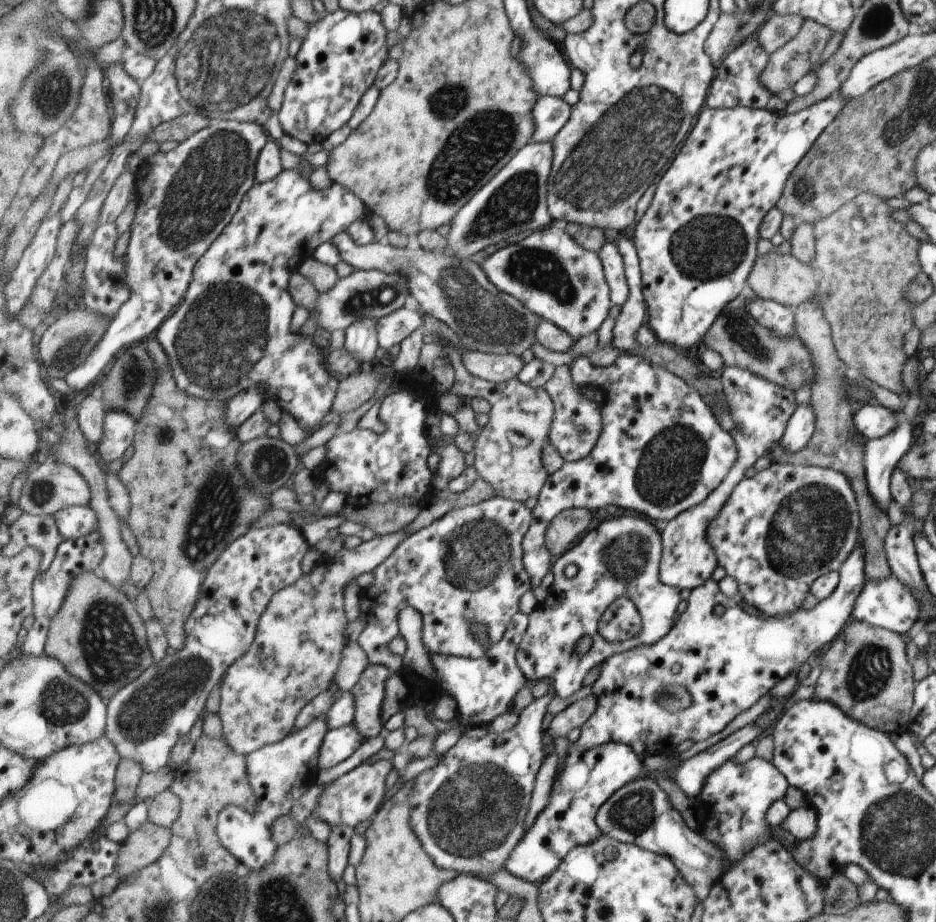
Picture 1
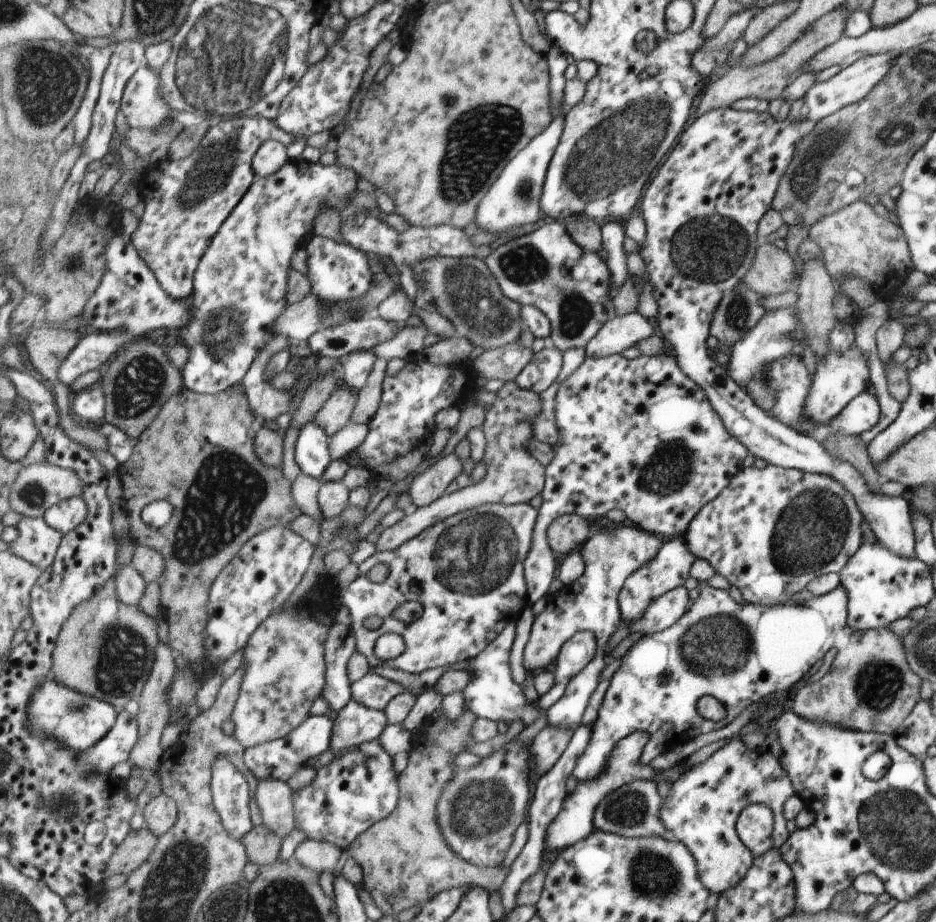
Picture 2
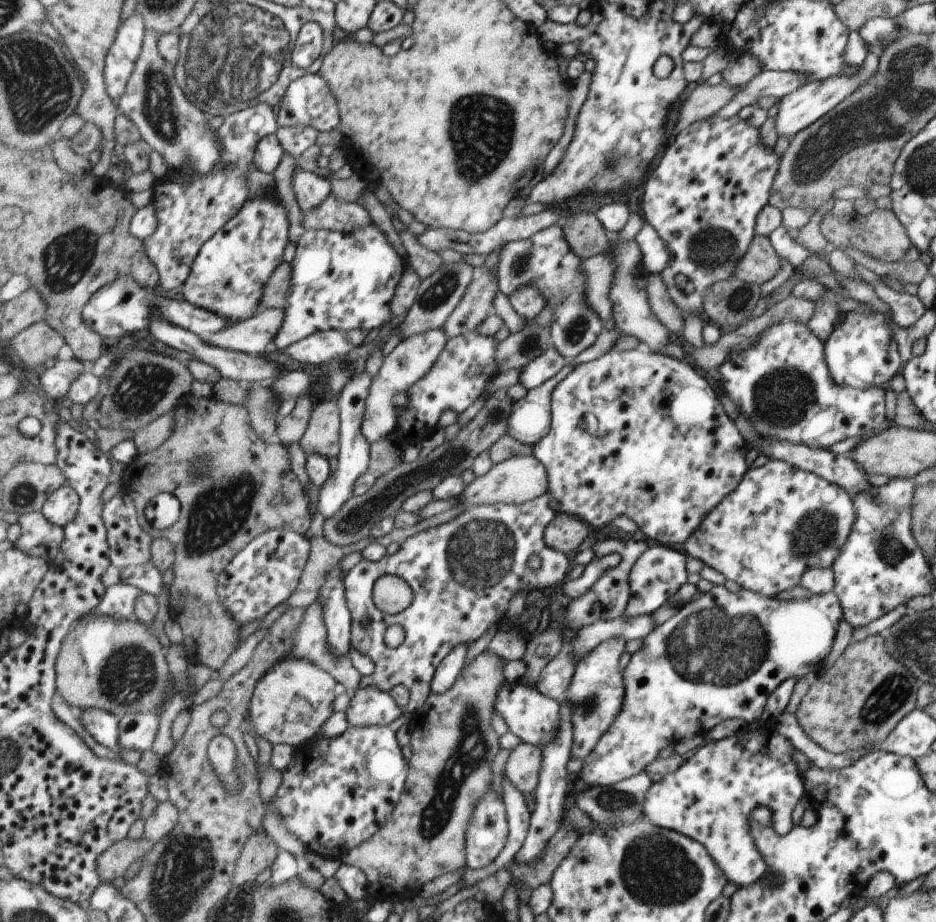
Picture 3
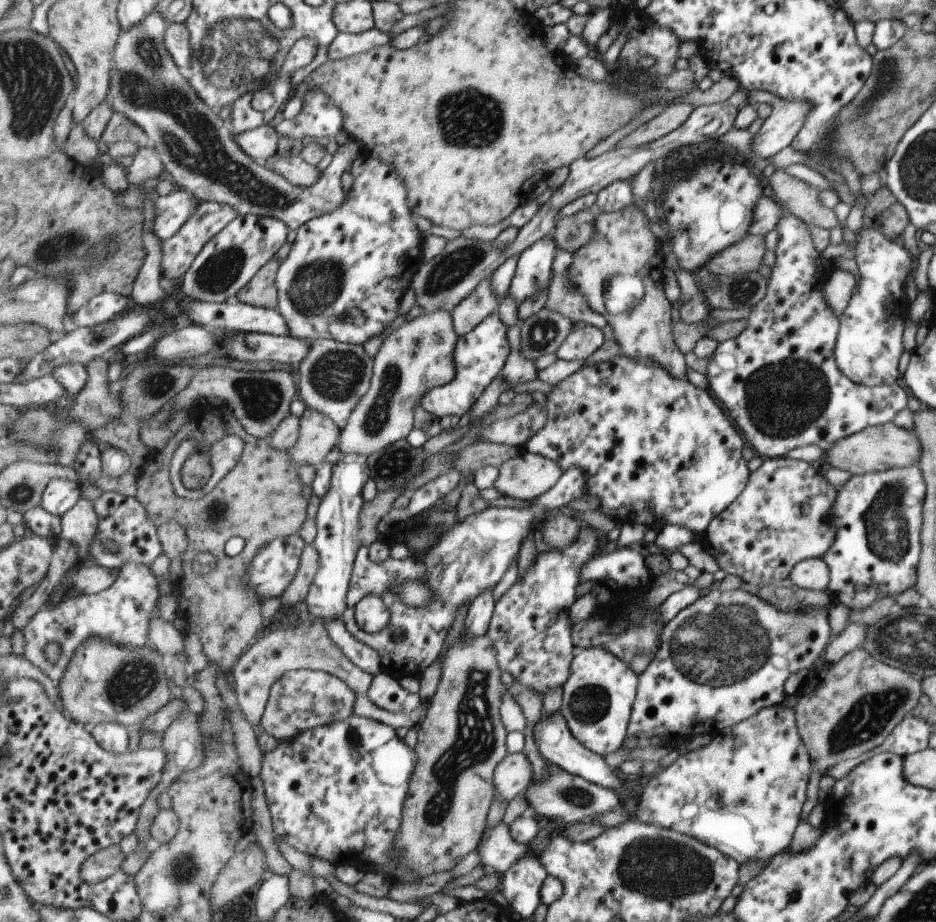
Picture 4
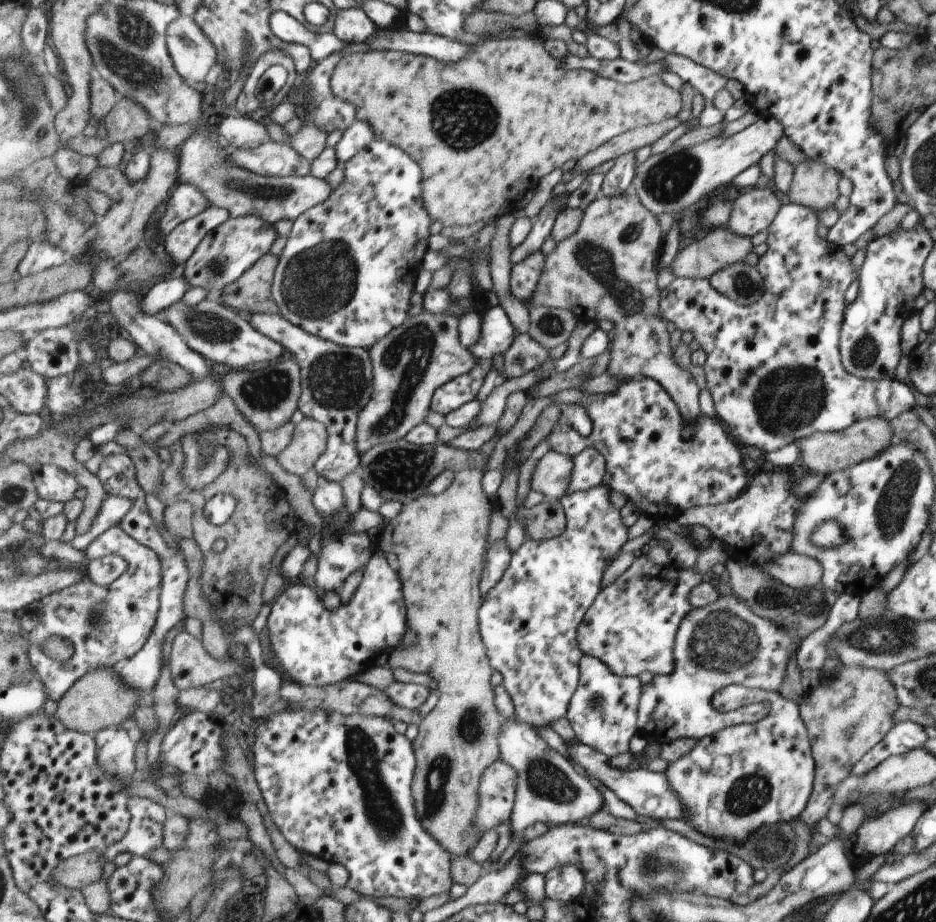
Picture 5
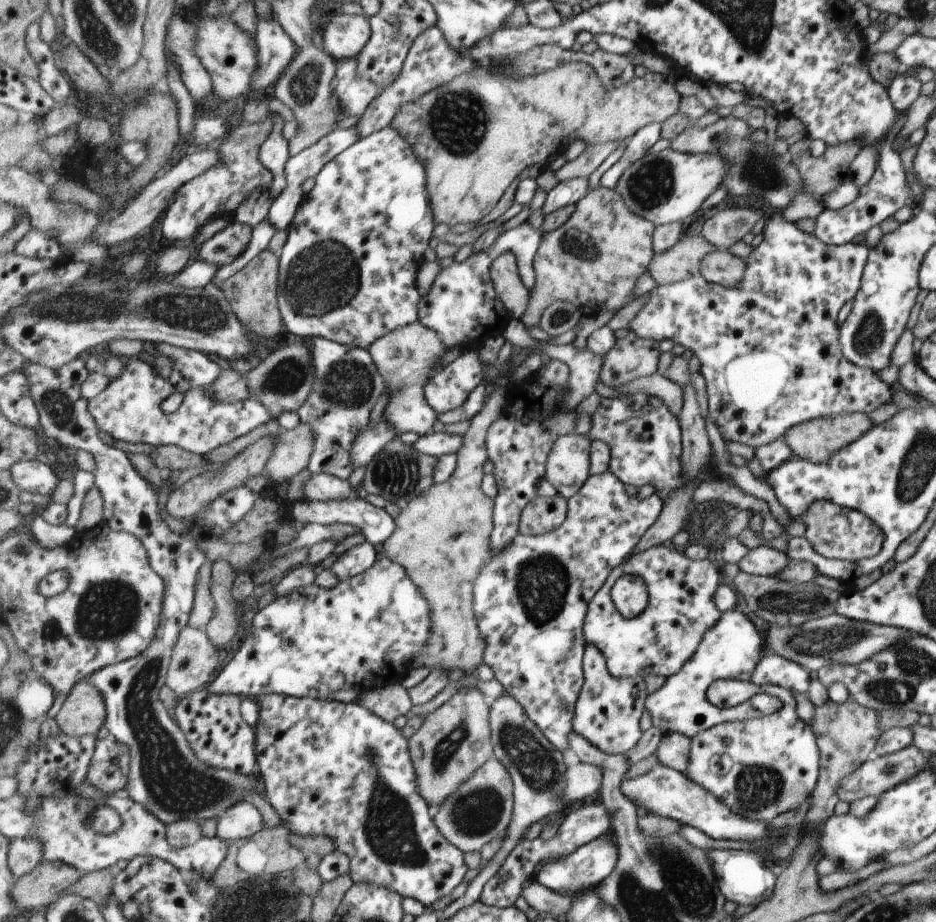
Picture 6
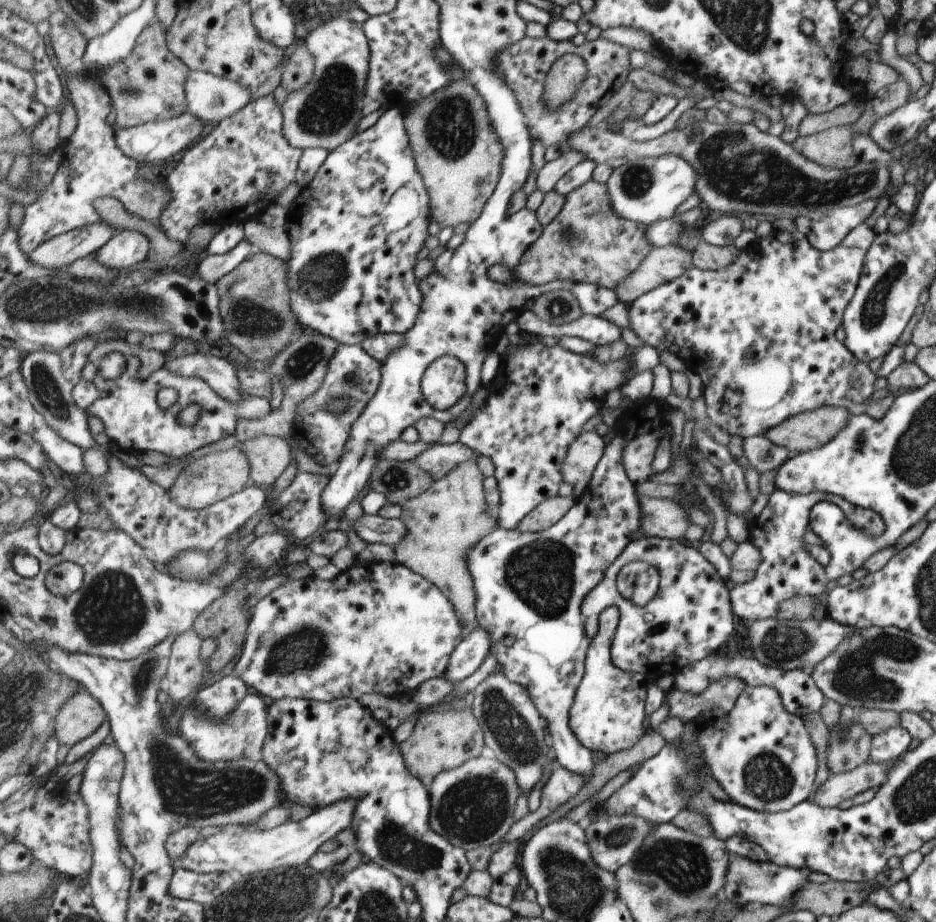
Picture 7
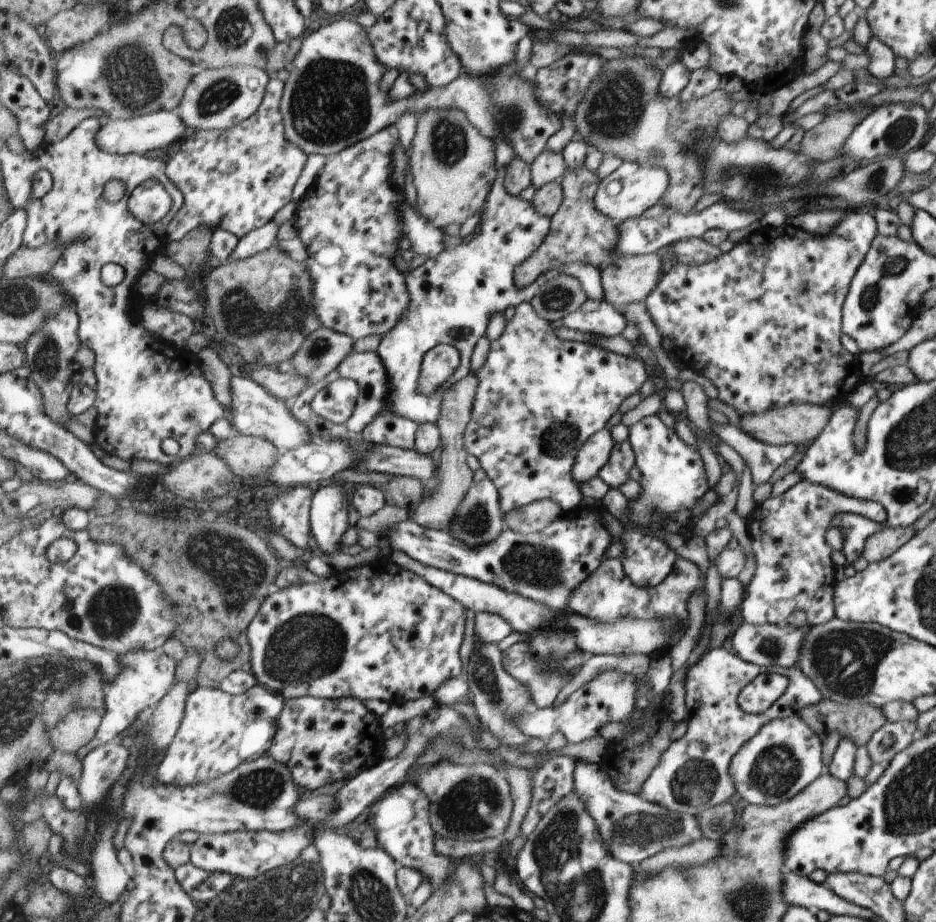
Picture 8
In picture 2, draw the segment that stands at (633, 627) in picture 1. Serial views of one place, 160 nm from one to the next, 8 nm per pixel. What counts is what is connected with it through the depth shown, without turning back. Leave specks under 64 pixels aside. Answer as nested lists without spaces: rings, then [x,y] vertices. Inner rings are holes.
[[[684,533],[665,539],[658,554],[625,580],[625,585],[619,591],[619,612],[622,616],[622,624],[610,643],[607,659],[610,658],[614,647],[627,636],[630,624],[645,612],[650,602],[672,588],[681,587],[687,577],[690,576],[689,569],[697,558],[691,554],[683,536],[685,536]]]

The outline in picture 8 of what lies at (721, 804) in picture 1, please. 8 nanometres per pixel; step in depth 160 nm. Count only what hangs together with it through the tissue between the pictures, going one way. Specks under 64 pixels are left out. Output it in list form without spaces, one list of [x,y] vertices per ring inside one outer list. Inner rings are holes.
[[[779,673],[758,674],[737,694],[737,706],[750,715],[763,713],[785,690],[788,678]],[[799,714],[764,722],[751,738],[743,741],[728,762],[729,778],[734,784],[735,792],[745,802],[759,806],[772,807],[791,799],[813,783],[818,776],[823,776],[827,772],[827,766],[823,764],[822,757],[824,737],[823,734],[816,733]]]

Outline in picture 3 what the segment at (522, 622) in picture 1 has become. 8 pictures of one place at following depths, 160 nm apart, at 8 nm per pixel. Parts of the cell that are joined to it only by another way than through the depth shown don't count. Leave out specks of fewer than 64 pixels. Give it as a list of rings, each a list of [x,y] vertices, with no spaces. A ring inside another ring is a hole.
[[[520,682],[502,684],[494,710],[500,714],[510,726],[510,731],[518,736],[523,743],[541,745],[543,749],[557,735],[560,727],[561,703],[550,696],[545,696],[537,687],[531,687]]]

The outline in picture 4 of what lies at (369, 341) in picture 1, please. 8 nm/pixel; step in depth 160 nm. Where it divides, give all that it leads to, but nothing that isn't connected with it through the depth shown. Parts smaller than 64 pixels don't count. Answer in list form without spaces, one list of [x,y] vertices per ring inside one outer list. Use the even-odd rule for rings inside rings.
[[[353,453],[334,464],[330,491],[322,498],[318,510],[318,535],[314,545],[320,552],[320,569],[306,598],[306,606],[310,614],[324,621],[341,619],[348,609],[348,590],[362,547],[360,512],[365,504],[364,488],[370,479],[368,458]]]

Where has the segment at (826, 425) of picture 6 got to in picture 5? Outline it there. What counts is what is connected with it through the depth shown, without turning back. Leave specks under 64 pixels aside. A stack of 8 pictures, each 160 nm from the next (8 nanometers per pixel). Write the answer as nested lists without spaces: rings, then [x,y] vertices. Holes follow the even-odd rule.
[[[875,417],[850,424],[849,427],[839,432],[815,431],[813,435],[798,440],[796,444],[800,450],[800,464],[805,465],[814,473],[822,472],[827,475],[872,459],[889,448],[892,440],[894,438],[890,423],[884,418]]]

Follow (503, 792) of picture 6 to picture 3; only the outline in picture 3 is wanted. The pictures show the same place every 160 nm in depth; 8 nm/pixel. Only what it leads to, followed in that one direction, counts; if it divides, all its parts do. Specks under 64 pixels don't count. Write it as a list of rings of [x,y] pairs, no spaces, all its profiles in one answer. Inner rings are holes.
[[[522,742],[511,752],[505,764],[505,774],[523,794],[536,792],[542,778],[543,752],[541,745]]]

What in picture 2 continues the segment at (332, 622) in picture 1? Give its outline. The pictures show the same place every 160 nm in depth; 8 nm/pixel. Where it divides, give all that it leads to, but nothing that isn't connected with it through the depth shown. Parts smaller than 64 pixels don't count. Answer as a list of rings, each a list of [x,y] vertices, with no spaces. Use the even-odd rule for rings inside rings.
[[[515,381],[504,382],[495,396],[480,425],[487,440],[485,456],[479,461],[486,467],[483,480],[477,485],[469,485],[450,495],[445,494],[433,504],[415,508],[413,512],[407,513],[398,523],[381,531],[375,542],[375,550],[381,553],[397,550],[408,540],[435,526],[435,523],[464,510],[487,503],[506,505],[528,503],[535,496],[542,494],[546,486],[546,466],[534,457],[528,449],[528,444],[533,439],[534,421],[542,411],[544,400],[540,393],[521,388]],[[304,595],[296,605],[281,607],[278,611],[272,612],[272,615],[257,627],[244,648],[241,664],[244,665],[245,674],[231,720],[234,722],[234,737],[240,740],[246,749],[289,736],[310,718],[311,707],[315,700],[322,696],[326,686],[326,642],[331,628],[318,621],[317,612],[325,610],[327,606],[317,603],[311,606],[313,615],[302,614],[302,604],[308,604],[305,596],[307,595]]]

